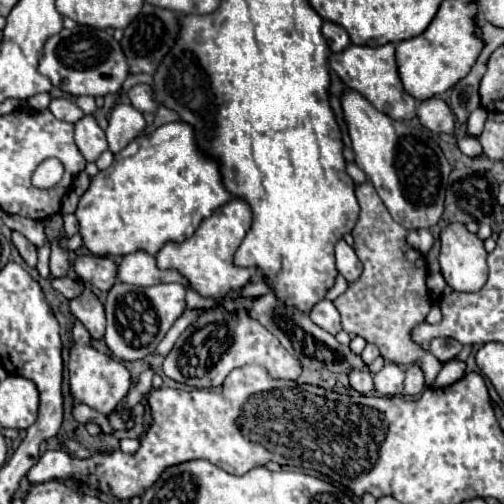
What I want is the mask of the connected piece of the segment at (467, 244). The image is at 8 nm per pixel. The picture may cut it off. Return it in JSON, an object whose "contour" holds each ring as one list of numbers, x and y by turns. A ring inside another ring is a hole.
{"contour":[[456,221,440,231,440,243,442,243,442,249,438,259,440,259,440,267,446,283,454,291,480,291,488,277,488,265,486,265,488,253,484,249,484,241,478,239,478,235,470,233,464,223]]}

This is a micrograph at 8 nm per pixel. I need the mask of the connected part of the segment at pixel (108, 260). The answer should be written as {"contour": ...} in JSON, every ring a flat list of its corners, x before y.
{"contour":[[98,255,78,257,74,261,74,269,82,281,88,281,102,291,112,289,118,275,118,263,112,257,98,257]]}

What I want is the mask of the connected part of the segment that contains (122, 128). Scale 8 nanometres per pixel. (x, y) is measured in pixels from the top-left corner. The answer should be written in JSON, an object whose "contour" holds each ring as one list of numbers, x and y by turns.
{"contour":[[118,103,112,109,112,115,110,115,108,123,110,125,108,125,106,137,108,137,110,151,114,155,120,153,146,127,146,121,144,121,142,113,138,109,134,109,132,105,126,105,126,103]]}

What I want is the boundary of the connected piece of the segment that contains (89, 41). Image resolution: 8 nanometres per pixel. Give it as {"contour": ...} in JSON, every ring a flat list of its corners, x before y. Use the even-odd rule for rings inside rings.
{"contour":[[78,25,74,29,62,29,46,41,44,57,40,61,40,73,46,75,54,87,74,97,104,97,108,93,116,93,122,89,126,77,130,75,126,55,122,53,120,43,108,31,84,25]]}

